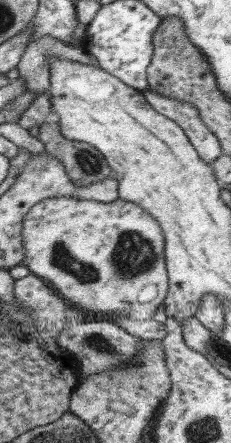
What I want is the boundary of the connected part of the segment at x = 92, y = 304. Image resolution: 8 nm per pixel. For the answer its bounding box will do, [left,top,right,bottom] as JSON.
[23,197,169,319]

